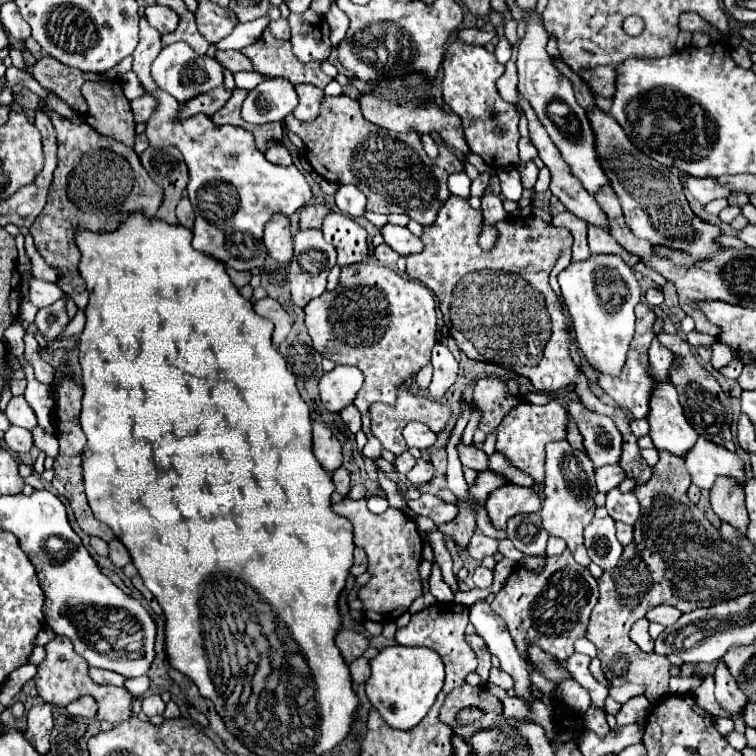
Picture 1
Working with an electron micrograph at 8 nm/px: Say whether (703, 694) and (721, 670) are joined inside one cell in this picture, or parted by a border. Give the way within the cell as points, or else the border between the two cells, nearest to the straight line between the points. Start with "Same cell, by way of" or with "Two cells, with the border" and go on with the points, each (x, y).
Two cells, with the border (712, 676), (714, 677), (715, 682), (716, 700), (722, 705), (722, 708), (729, 710), (729, 713), (731, 713), (732, 715), (732, 719)

